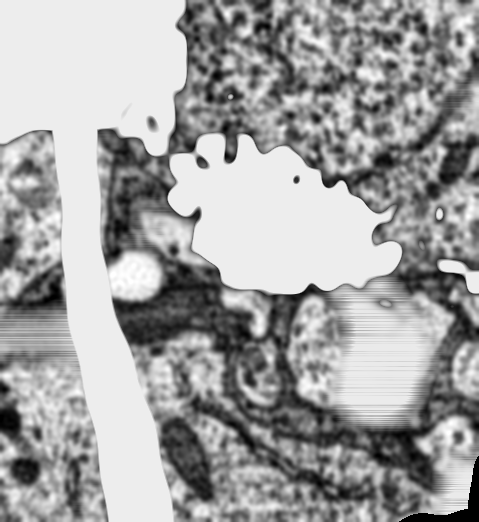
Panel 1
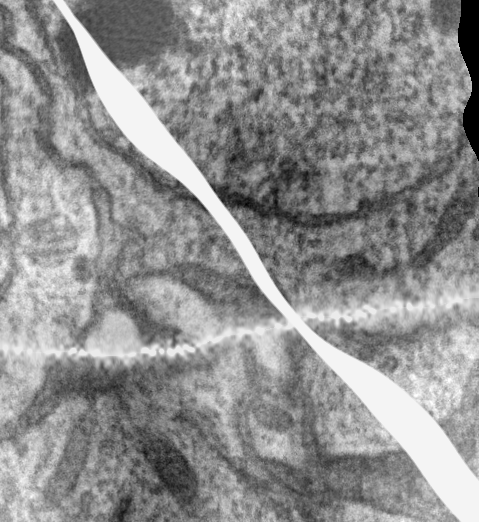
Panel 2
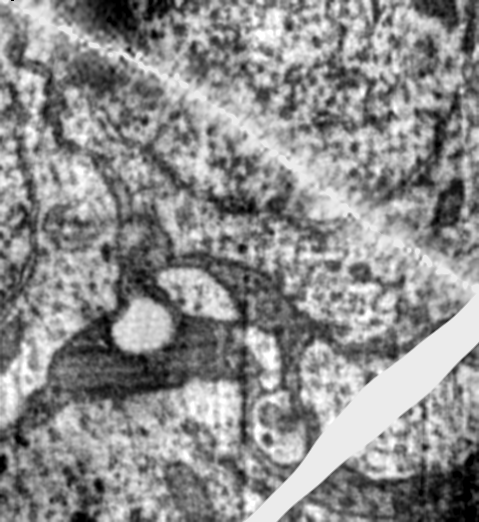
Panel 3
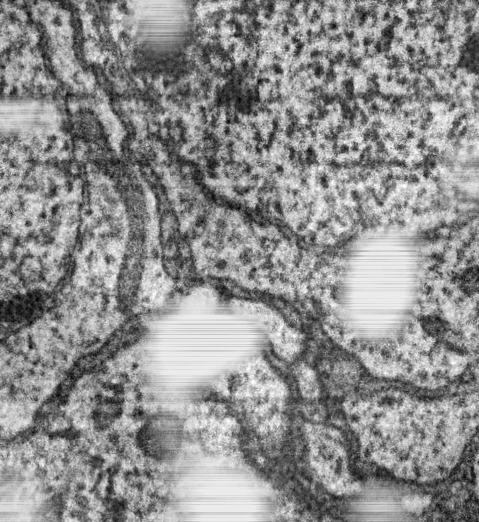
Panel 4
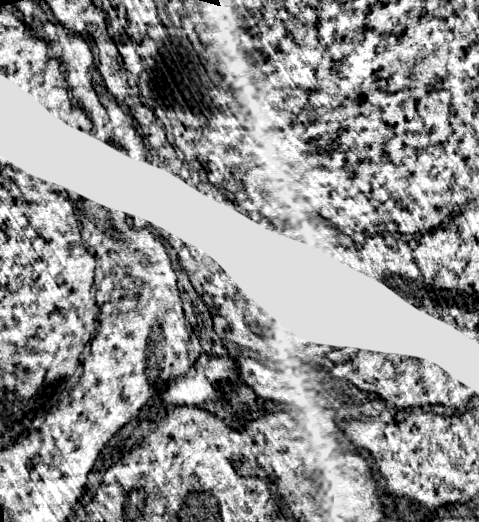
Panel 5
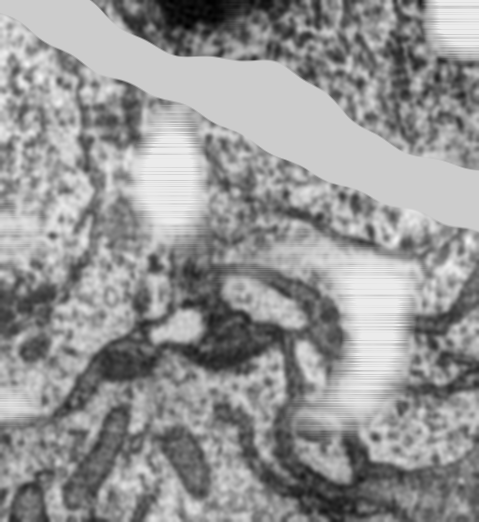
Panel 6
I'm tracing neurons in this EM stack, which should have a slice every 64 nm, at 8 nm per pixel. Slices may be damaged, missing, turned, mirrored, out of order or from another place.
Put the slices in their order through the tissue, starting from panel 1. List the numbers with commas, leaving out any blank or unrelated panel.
1, 3, 2, 6, 5, 4

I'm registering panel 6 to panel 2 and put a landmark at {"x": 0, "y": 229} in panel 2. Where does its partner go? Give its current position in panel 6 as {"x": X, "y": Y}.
{"x": 81, "y": 207}

